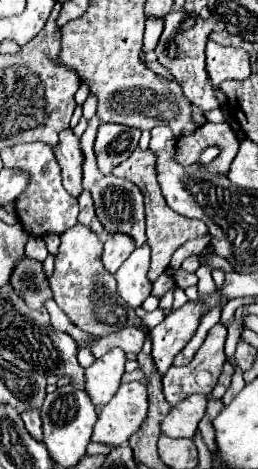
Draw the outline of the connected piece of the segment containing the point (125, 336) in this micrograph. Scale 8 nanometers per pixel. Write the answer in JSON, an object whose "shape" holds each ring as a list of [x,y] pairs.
{"shape":[[[140,326],[122,328],[114,334],[108,334],[108,336],[100,338],[96,344],[92,344],[92,354],[98,358],[98,356],[102,356],[104,352],[108,352],[110,348],[116,348],[116,346],[122,348],[124,352],[138,354],[146,340],[146,332],[148,332],[148,328],[140,328]]]}

